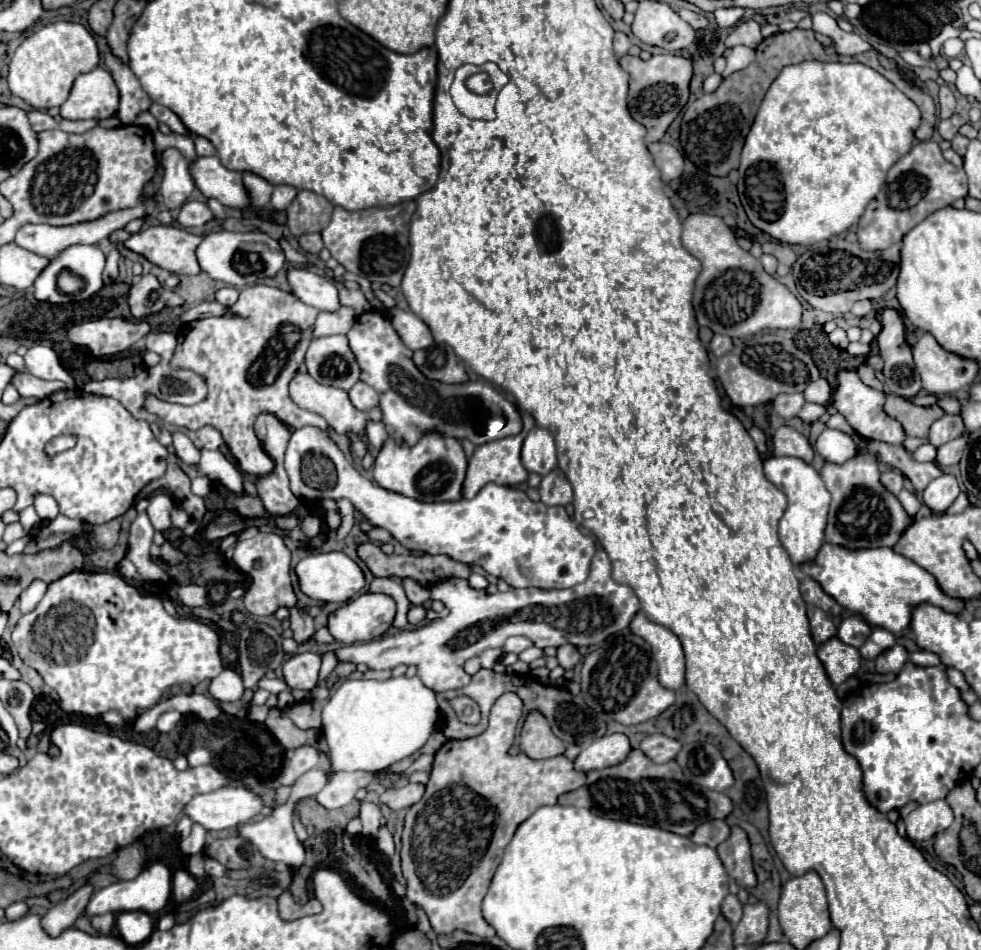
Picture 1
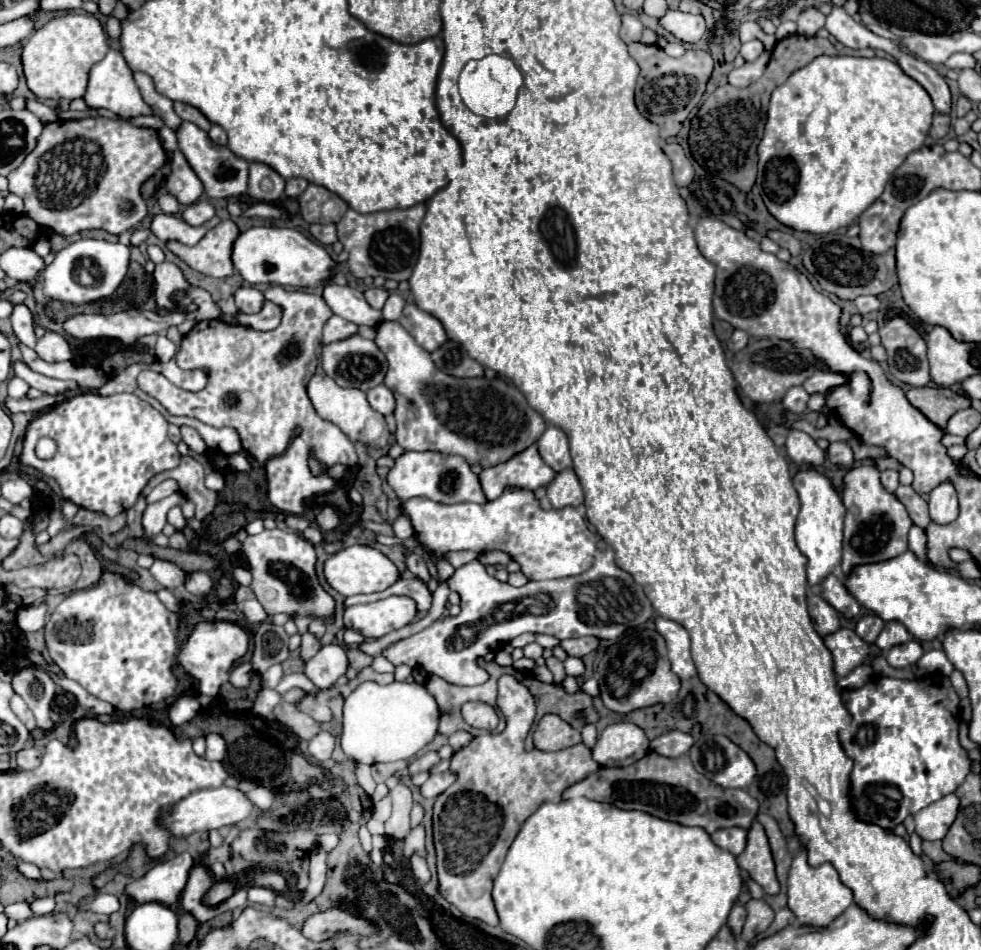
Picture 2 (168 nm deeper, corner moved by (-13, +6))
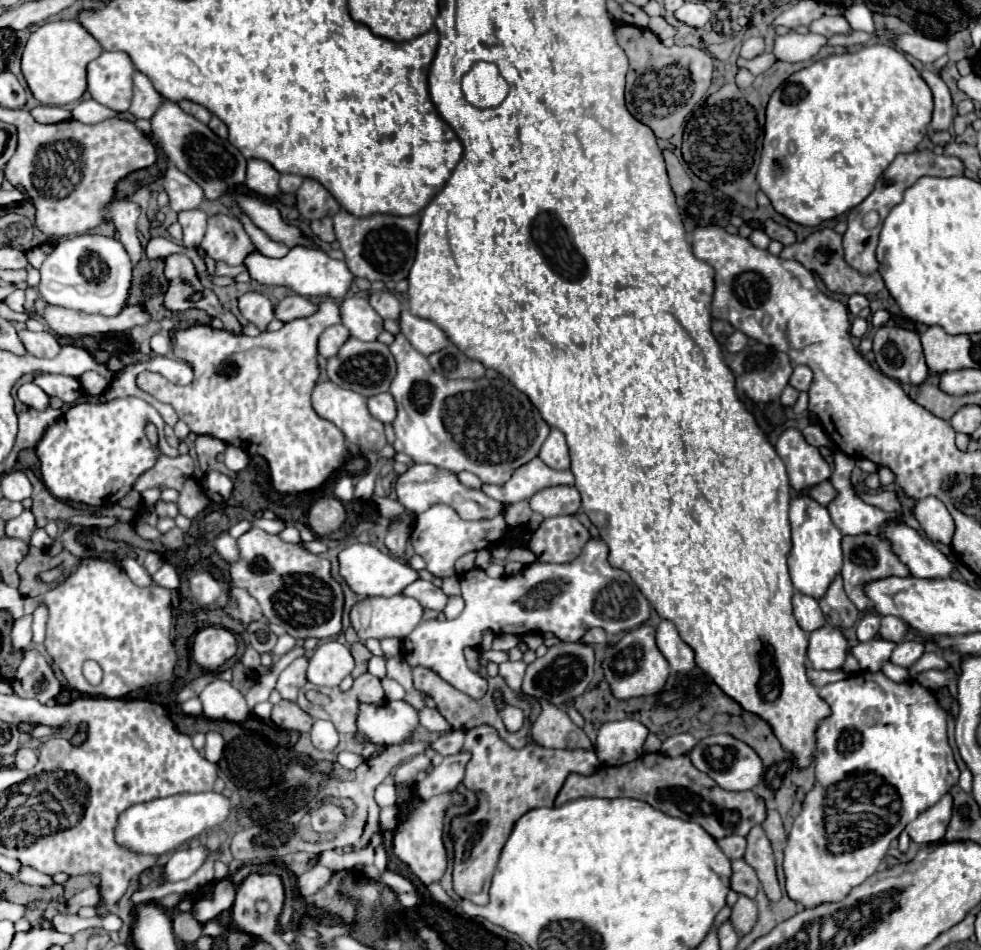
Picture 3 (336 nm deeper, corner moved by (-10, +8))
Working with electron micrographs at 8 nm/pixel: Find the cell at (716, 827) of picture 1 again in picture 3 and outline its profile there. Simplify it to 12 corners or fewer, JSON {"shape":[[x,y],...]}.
{"shape":[[724,837],[718,847],[728,859],[742,859],[744,837]]}

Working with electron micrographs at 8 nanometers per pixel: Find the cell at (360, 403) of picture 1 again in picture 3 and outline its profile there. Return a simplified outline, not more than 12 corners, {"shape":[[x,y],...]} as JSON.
{"shape":[[390,393],[370,397],[368,409],[382,423],[392,423],[396,403]]}

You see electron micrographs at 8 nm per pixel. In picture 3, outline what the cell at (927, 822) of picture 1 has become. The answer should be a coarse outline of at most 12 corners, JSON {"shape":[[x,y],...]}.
{"shape":[[952,795],[922,811],[906,833],[918,845],[944,839]]}

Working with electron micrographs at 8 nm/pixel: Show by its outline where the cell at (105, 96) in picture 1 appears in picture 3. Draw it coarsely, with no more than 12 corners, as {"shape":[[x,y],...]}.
{"shape":[[122,51],[88,65],[92,99],[128,111],[134,65]]}

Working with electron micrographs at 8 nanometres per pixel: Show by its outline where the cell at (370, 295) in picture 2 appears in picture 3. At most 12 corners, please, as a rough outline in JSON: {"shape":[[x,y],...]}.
{"shape":[[390,291],[370,293],[382,319],[400,319],[402,305]]}

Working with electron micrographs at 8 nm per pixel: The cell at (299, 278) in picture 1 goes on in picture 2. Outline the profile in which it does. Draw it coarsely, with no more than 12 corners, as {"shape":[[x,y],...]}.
{"shape":[[327,283],[331,311],[357,325],[375,327],[383,317],[349,285]]}

